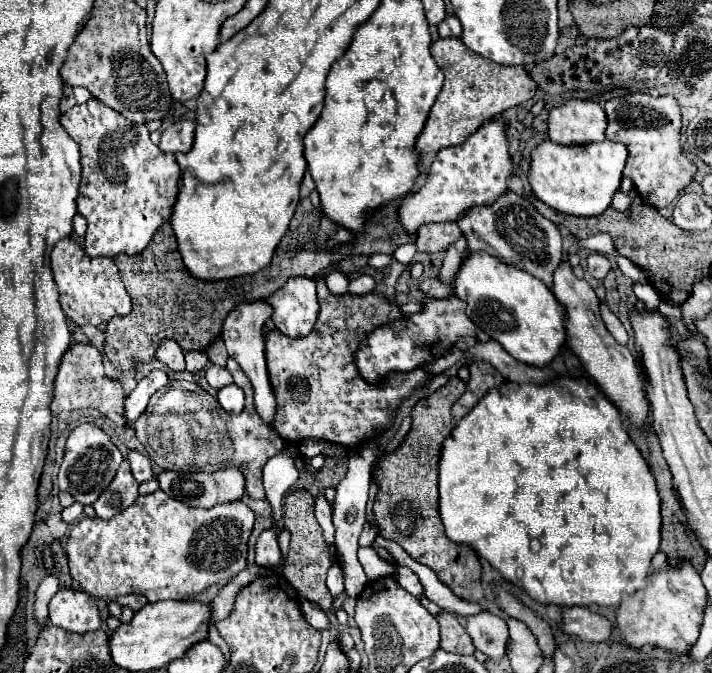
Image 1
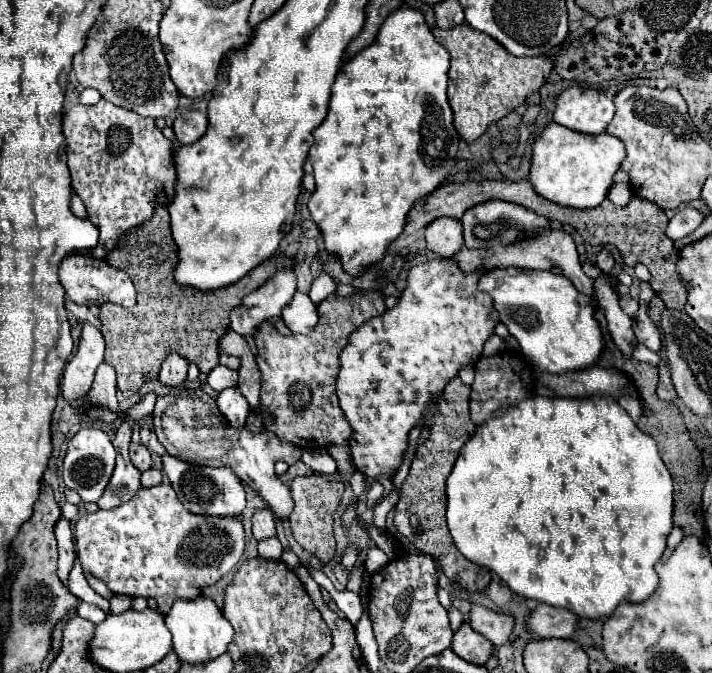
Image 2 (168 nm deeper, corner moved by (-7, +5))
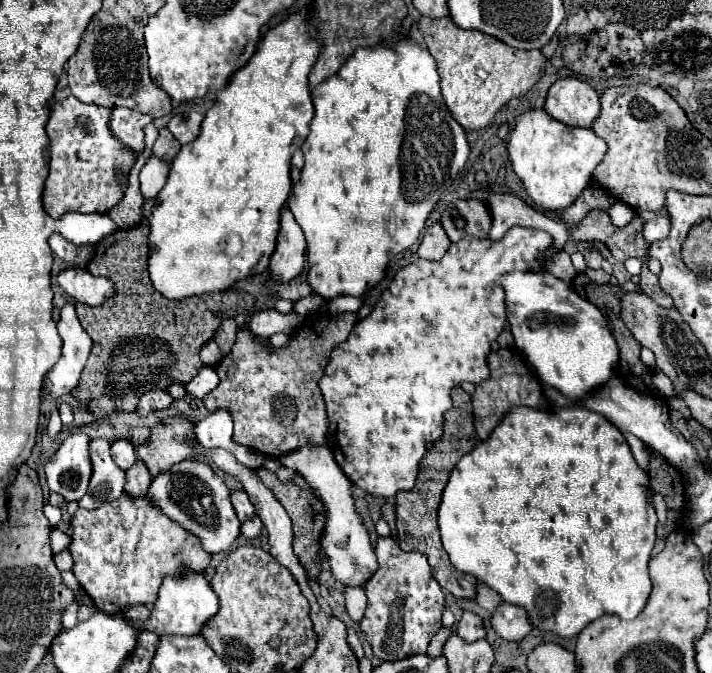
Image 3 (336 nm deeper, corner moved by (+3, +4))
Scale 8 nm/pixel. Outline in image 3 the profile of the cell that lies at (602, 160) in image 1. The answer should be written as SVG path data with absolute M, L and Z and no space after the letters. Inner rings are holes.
M536 108L516 116L506 150L512 168L524 182L532 202L544 210L560 210L570 206L590 184L594 168L606 154L606 142L590 128L566 126L548 116L542 108Z

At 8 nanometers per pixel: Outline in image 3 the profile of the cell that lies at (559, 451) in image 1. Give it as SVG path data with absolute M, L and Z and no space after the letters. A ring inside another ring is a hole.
M514 408L496 432L490 434L488 440L480 442L470 454L466 454L450 474L450 480L444 488L442 502L438 508L438 526L442 536L442 546L450 556L450 562L466 574L472 574L476 580L484 582L492 590L496 590L504 602L512 602L516 606L526 608L530 624L544 632L554 632L560 638L576 636L586 624L594 622L604 614L616 614L624 620L634 620L646 606L646 600L652 590L652 582L648 576L648 560L656 540L656 512L650 502L650 484L648 476L638 468L622 432L614 428L604 416L586 408L556 408L550 412L534 410L534 408Z

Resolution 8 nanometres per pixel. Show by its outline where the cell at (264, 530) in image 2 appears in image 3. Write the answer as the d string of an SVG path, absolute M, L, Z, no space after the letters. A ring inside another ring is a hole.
M232 490L230 492L230 500L232 500L232 506L234 506L240 522L244 522L244 520L254 516L254 506L248 500L248 494L244 490Z

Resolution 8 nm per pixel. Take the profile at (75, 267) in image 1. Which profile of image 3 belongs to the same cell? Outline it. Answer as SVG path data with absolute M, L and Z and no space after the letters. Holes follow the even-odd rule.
M66 268L58 274L60 288L74 300L86 306L100 306L114 294L114 286L108 278L90 276L86 268Z

